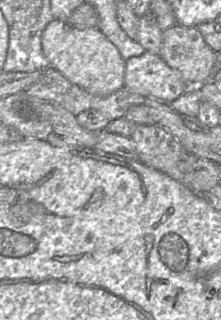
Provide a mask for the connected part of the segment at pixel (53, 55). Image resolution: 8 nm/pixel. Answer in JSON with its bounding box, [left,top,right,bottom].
[41,19,126,96]

